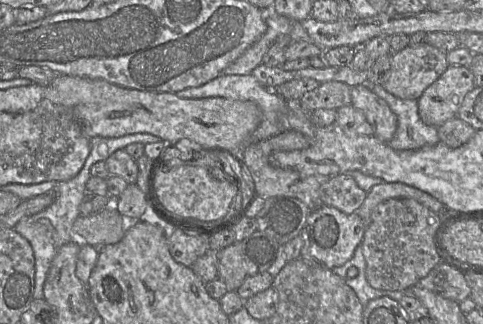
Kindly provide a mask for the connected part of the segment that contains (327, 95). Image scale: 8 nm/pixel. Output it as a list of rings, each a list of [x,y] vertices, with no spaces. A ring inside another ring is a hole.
[[[329,81],[306,92],[300,99],[300,105],[307,112],[317,109],[339,109],[351,104],[351,87],[339,81]]]

